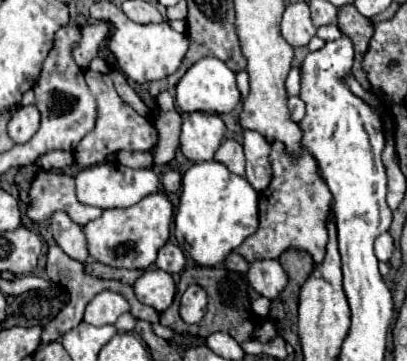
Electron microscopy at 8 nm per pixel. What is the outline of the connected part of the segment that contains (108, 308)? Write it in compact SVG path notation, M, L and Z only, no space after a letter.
M103 290L87 304L83 320L93 326L113 324L121 314L125 314L129 310L131 310L131 306L121 294L111 292L111 290Z

